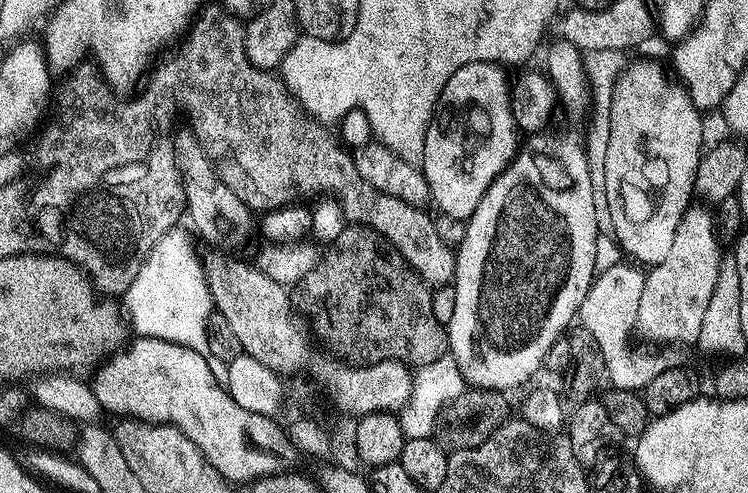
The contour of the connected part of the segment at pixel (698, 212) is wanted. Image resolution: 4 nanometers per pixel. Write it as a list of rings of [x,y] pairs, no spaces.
[[[696,202],[684,211],[678,222],[678,230],[674,230],[674,242],[670,245],[666,258],[662,258],[660,264],[651,265],[644,277],[642,299],[638,302],[638,328],[641,333],[644,331],[646,335],[666,343],[663,344],[666,346],[697,343],[699,334],[702,333],[702,318],[705,317],[706,306],[710,306],[710,298],[714,295],[714,288],[718,286],[722,267],[720,242],[722,243],[718,235],[717,217],[711,207],[703,208]]]

